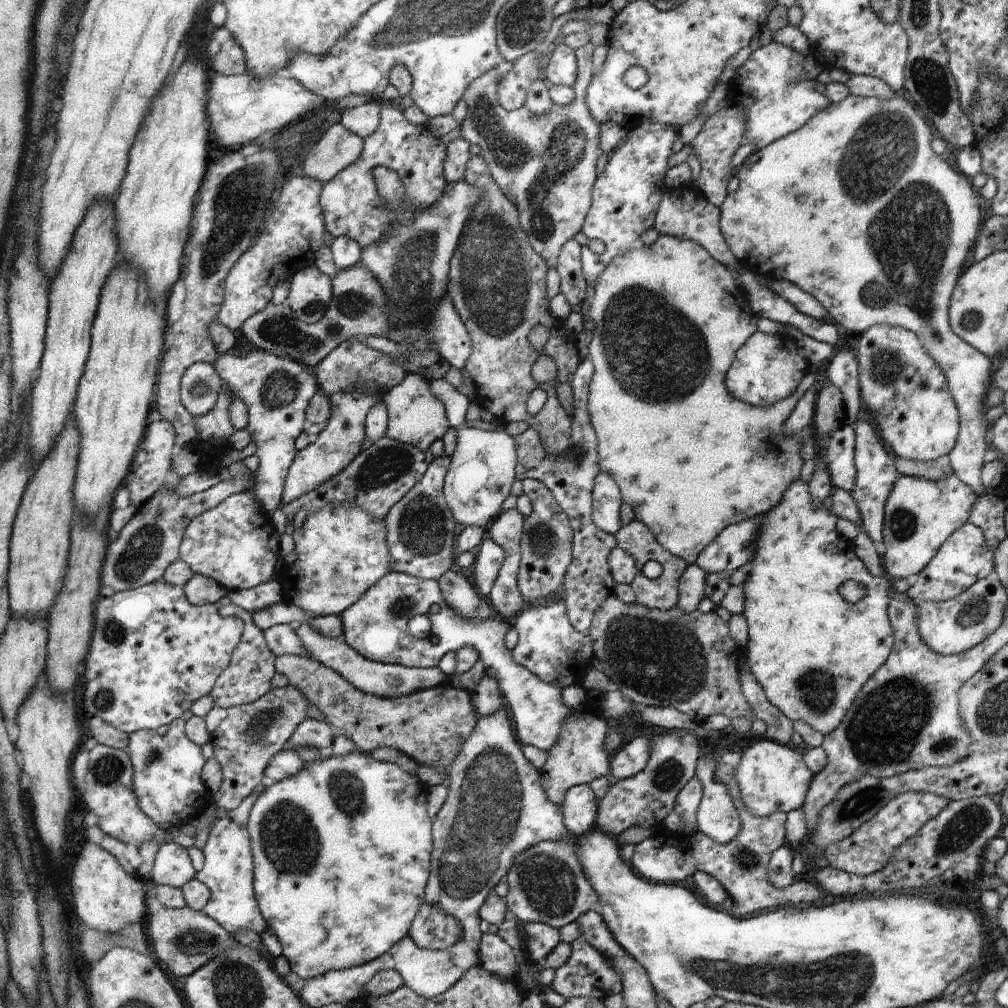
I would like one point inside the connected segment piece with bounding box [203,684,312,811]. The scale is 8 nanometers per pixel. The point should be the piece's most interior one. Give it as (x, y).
(244, 737)

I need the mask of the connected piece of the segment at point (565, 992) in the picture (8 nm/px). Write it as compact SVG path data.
M578 938L572 941L571 955L566 964L557 968L556 975L550 985L560 996L569 999L570 997L586 997L604 1001L610 994L621 992L620 977L611 969L605 958L588 944L584 939Z

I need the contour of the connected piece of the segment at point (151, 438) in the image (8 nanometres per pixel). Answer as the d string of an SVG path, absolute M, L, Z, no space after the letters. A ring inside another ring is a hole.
M164 420L148 426L143 436L142 446L146 452L146 462L132 472L125 482L130 491L130 502L138 508L156 492L163 488L171 471L171 459L175 450L173 426Z

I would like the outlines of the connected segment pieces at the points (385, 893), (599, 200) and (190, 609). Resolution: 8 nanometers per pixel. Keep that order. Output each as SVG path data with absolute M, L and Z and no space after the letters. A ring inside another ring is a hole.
M354 750L344 755L325 752L325 757L304 762L303 769L298 774L278 782L274 781L259 794L252 805L247 826L254 863L253 889L258 908L269 930L273 930L278 938L282 956L289 962L293 973L303 979L311 979L328 971L362 966L388 952L408 934L411 922L426 902L426 885L431 869L433 819L427 811L428 791L429 787L417 775L408 774L398 764L380 762L370 753Z
M643 121L630 125L630 131L627 134L628 140L610 152L604 173L597 176L591 190L591 205L581 228L581 231L593 242L593 246L581 247L581 267L586 282L595 285L599 274L614 257L627 253L627 250L644 245L639 236L654 224L655 214L662 200L665 178L669 169L666 162L673 154L672 146L676 142L678 133L679 131L672 125Z
M163 579L111 597L99 597L95 603L92 640L82 666L85 679L82 704L88 716L100 716L126 734L142 729L156 730L181 718L194 702L208 696L215 680L231 661L244 626L241 618L220 616L217 607L214 603L193 605L183 587Z

